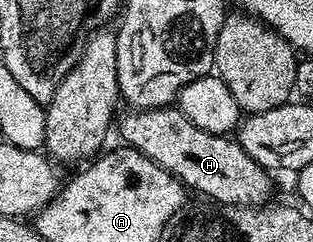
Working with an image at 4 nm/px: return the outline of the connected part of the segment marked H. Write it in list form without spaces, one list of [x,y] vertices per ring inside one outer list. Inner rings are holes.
[[[175,105],[152,111],[131,109],[126,113],[117,123],[117,131],[123,134],[122,142],[161,165],[161,169],[180,179],[192,192],[200,191],[219,205],[262,207],[272,202],[268,168],[253,161],[234,138],[197,129]]]

